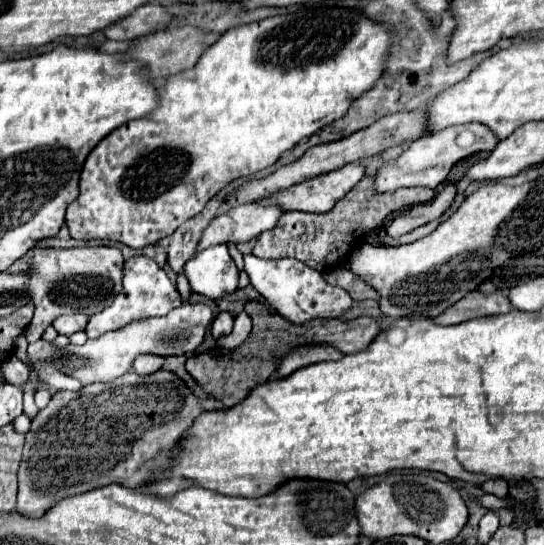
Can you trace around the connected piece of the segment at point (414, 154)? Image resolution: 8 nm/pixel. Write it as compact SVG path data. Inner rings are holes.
M469 123L469 125L451 125L447 129L441 129L441 133L431 133L421 137L419 141L413 141L411 147L393 163L383 165L377 171L375 189L379 193L395 191L399 187L431 187L435 189L439 183L445 181L451 167L479 151L493 151L499 139L489 131L489 127L481 123Z

